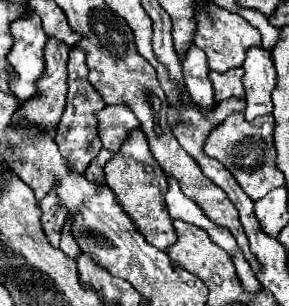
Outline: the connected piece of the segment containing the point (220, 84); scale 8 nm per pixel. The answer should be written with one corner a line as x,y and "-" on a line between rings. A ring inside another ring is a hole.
232,69
228,73
218,73
218,71
210,71
210,81
214,83
214,91
216,91
216,99
244,99
244,87
242,87
242,75
244,69

